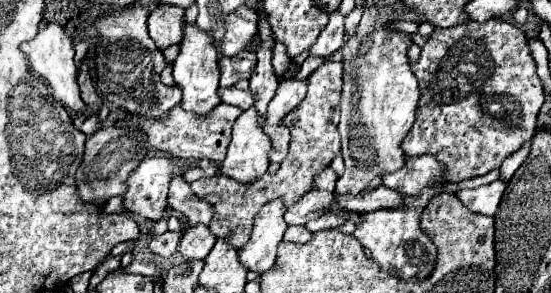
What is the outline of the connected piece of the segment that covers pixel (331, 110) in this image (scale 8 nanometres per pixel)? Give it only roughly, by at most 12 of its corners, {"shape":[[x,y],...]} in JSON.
{"shape":[[324,62],[286,116],[276,174],[192,182],[208,228],[240,250],[272,200],[294,206],[340,154],[342,62]]}

